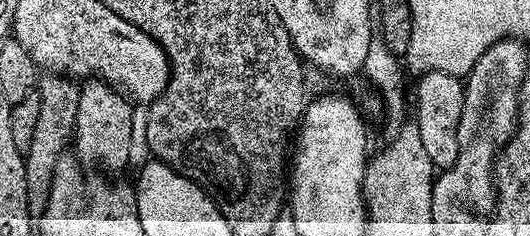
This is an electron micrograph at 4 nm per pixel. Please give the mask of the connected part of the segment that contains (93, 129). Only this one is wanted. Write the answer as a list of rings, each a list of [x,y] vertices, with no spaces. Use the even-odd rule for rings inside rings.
[[[101,79],[87,80],[78,94],[80,103],[72,138],[73,156],[84,165],[99,165],[102,169],[124,168],[130,161],[130,148],[134,145],[134,105],[114,85]]]

